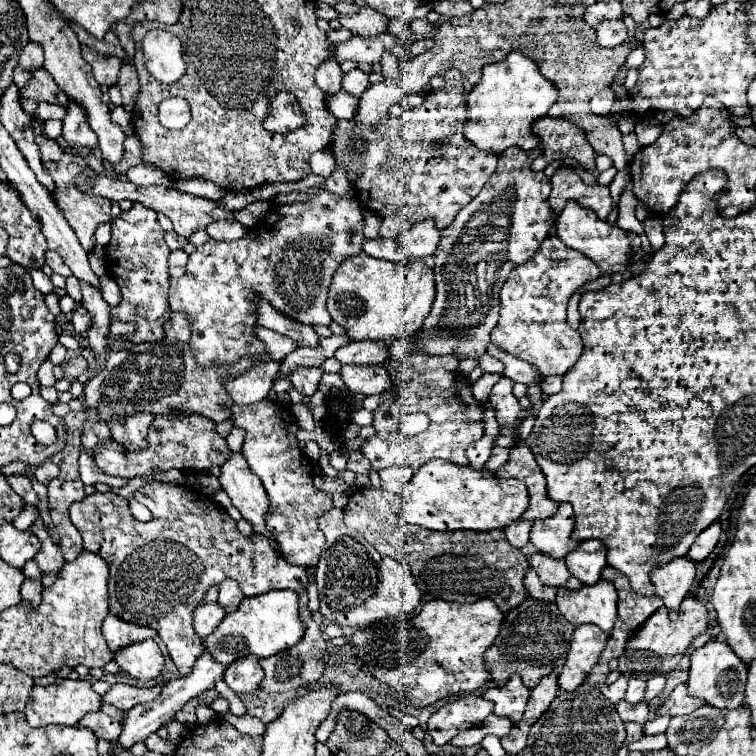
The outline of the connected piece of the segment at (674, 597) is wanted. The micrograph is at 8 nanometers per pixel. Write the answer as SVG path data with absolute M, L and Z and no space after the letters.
M674 557L670 563L656 567L650 573L650 579L656 587L656 595L664 599L664 605L670 611L670 619L678 619L680 603L688 595L694 577L696 565L688 557Z

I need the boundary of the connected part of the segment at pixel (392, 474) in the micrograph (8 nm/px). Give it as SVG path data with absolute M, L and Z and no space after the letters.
M386 467L380 471L380 481L382 489L402 493L404 487L410 483L414 471L410 467Z

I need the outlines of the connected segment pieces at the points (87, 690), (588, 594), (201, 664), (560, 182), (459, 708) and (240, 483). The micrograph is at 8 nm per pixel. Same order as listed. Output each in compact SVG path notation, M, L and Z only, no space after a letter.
M64 679L60 685L50 685L50 687L34 685L24 713L30 727L46 727L52 723L78 723L86 713L98 711L98 707L100 707L100 699L98 699L98 693L92 691L90 681Z
M600 579L596 585L582 585L580 589L558 587L556 605L574 627L594 623L610 633L616 621L616 591L606 579Z
M204 651L200 657L198 657L198 663L194 663L192 667L192 673L188 677L182 677L182 679L172 679L160 693L160 697L152 703L142 703L138 707L132 707L128 713L126 713L126 721L124 721L124 729L120 733L120 737L114 741L116 747L120 747L122 751L128 751L134 743L138 741L146 741L146 737L150 733L156 733L162 725L166 725L168 721L174 719L174 713L178 713L178 709L190 701L190 699L196 699L198 695L202 695L204 691L216 687L216 681L220 681L224 677L224 671L226 671L226 665L218 663L210 651Z
M560 167L552 175L552 193L550 193L550 205L556 213L562 211L568 199L578 201L582 207L592 209L600 219L606 219L612 211L612 195L608 185L600 183L584 183L576 169L572 167Z
M466 695L446 703L428 719L428 733L436 745L450 743L462 731L480 725L494 709L484 697Z
M230 451L228 459L220 467L220 485L232 499L232 505L242 513L244 519L248 519L256 533L272 537L266 529L264 513L268 507L266 491L262 491L260 479L250 471L248 461L242 451L234 453Z

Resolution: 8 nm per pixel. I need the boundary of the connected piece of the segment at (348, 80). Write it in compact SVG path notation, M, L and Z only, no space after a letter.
M354 69L354 71L346 73L344 79L342 79L342 89L350 95L360 97L366 91L366 87L368 87L368 77L360 69Z

